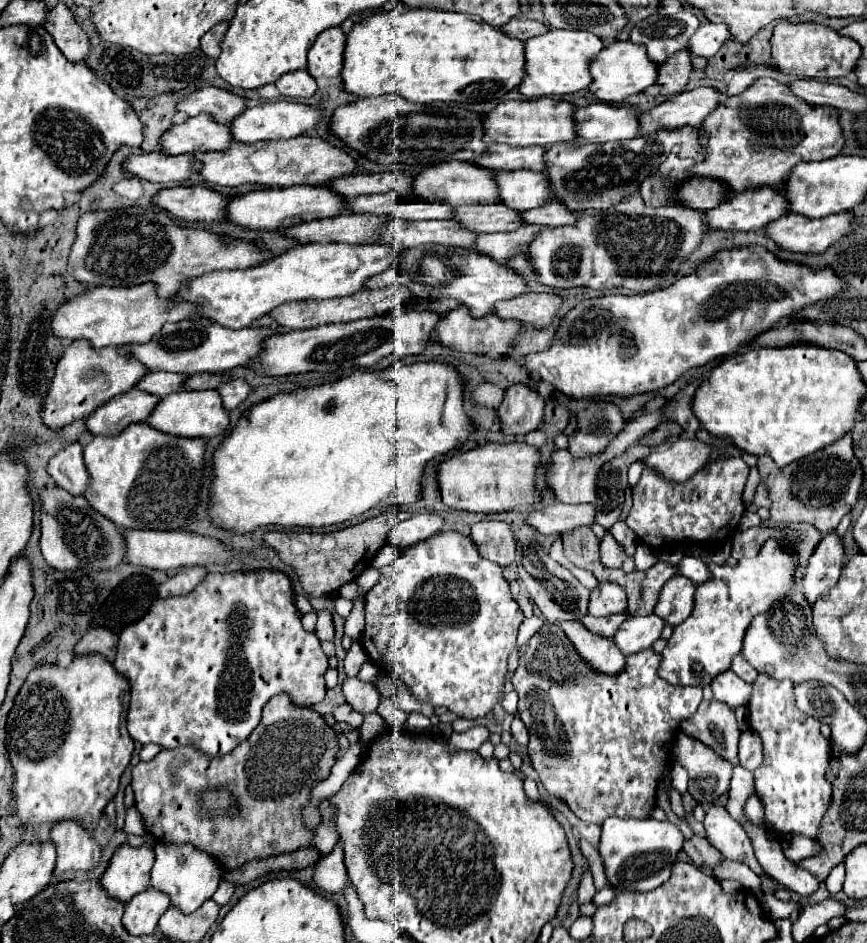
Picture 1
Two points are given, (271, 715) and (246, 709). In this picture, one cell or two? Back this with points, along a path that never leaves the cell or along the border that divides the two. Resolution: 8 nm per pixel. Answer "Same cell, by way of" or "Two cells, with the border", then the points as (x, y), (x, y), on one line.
Two cells, with the border (249, 738), (252, 731), (260, 724), (264, 705), (272, 697), (280, 693), (287, 693), (292, 703), (297, 705)

